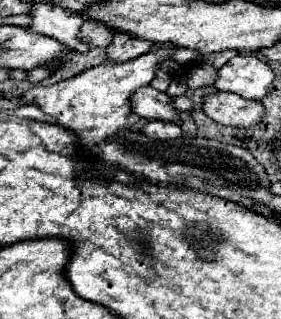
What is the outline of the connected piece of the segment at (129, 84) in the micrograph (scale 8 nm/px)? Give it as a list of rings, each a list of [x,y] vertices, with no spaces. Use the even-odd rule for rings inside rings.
[[[172,43],[168,45],[156,45],[152,51],[130,59],[122,63],[102,63],[96,67],[90,67],[70,79],[52,83],[52,85],[36,85],[34,89],[24,93],[24,103],[36,103],[44,113],[52,115],[58,125],[64,125],[80,137],[80,143],[84,149],[90,149],[98,145],[100,141],[116,135],[120,127],[128,127],[132,119],[132,95],[140,87],[148,87],[150,81],[156,77],[156,71],[160,63],[172,57],[176,49]]]

